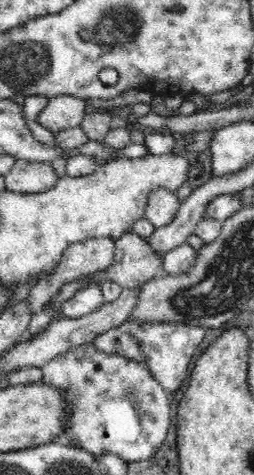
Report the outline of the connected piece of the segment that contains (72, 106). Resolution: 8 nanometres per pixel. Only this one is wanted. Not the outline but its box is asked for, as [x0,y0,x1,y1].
[36,95,85,133]

